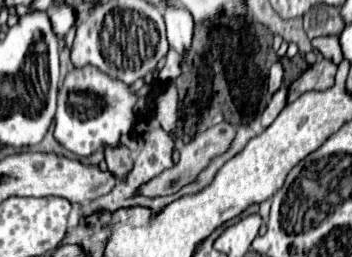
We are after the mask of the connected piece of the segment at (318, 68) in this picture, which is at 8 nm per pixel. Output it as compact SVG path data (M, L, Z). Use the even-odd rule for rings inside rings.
M330 60L316 62L290 86L288 102L294 102L296 98L300 98L304 92L310 92L310 90L328 90L334 84L334 74L336 74L334 62Z

